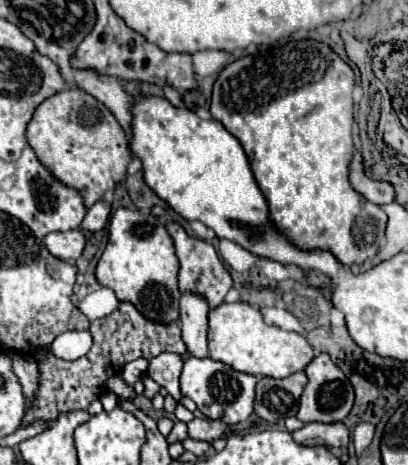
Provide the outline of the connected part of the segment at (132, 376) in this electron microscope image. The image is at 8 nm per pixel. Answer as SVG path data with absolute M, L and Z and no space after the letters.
M147 359L131 361L131 363L125 365L125 369L121 371L121 379L123 379L127 385L133 385L135 381L139 381L139 379L147 373L147 365L149 365Z

